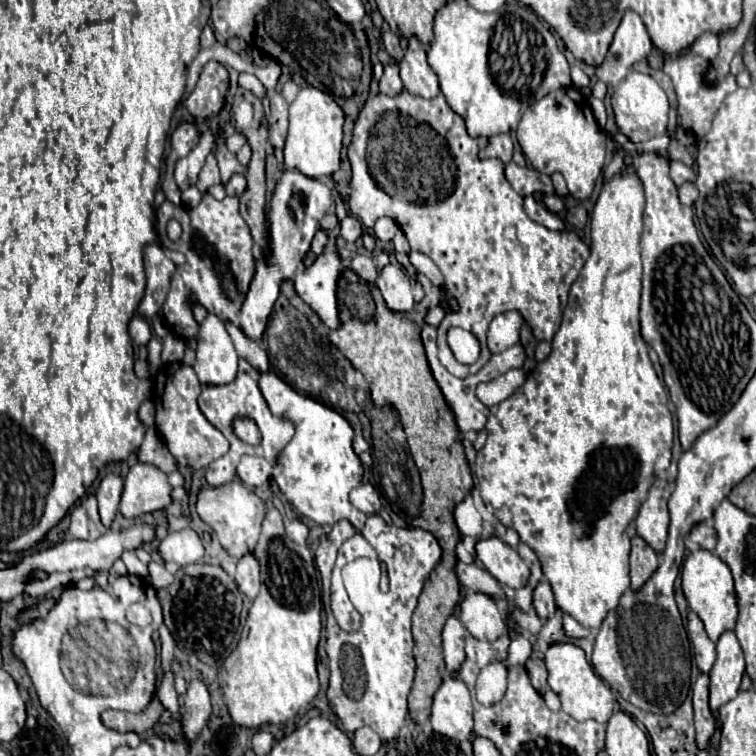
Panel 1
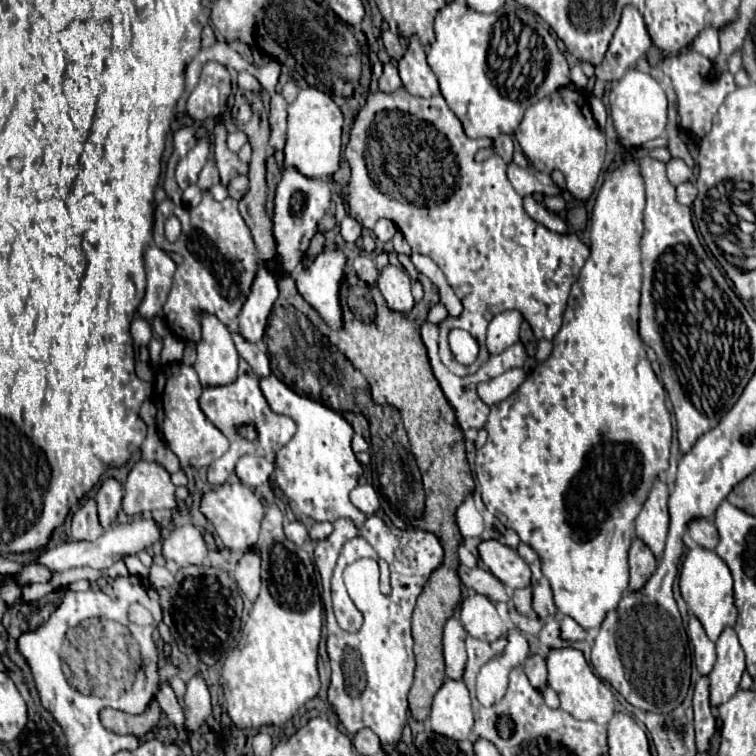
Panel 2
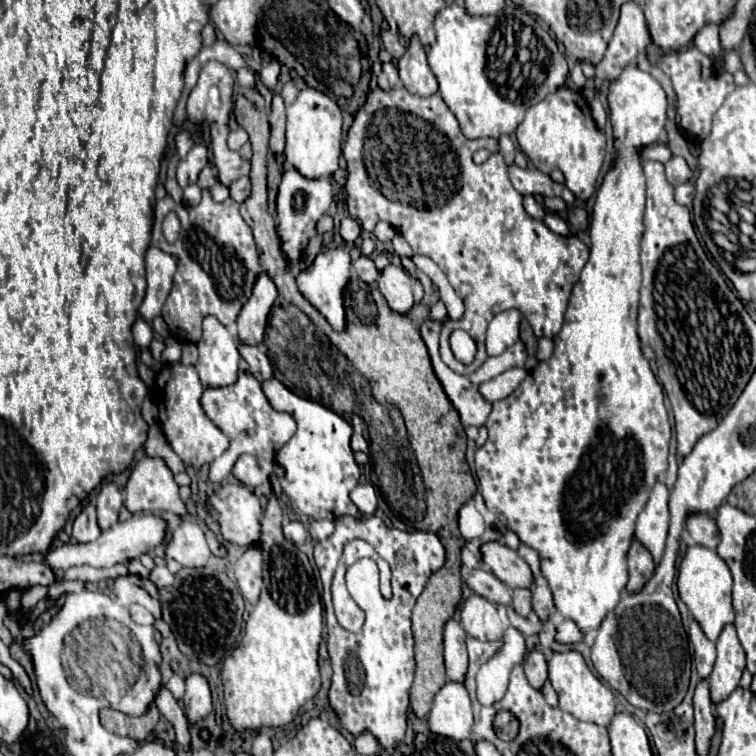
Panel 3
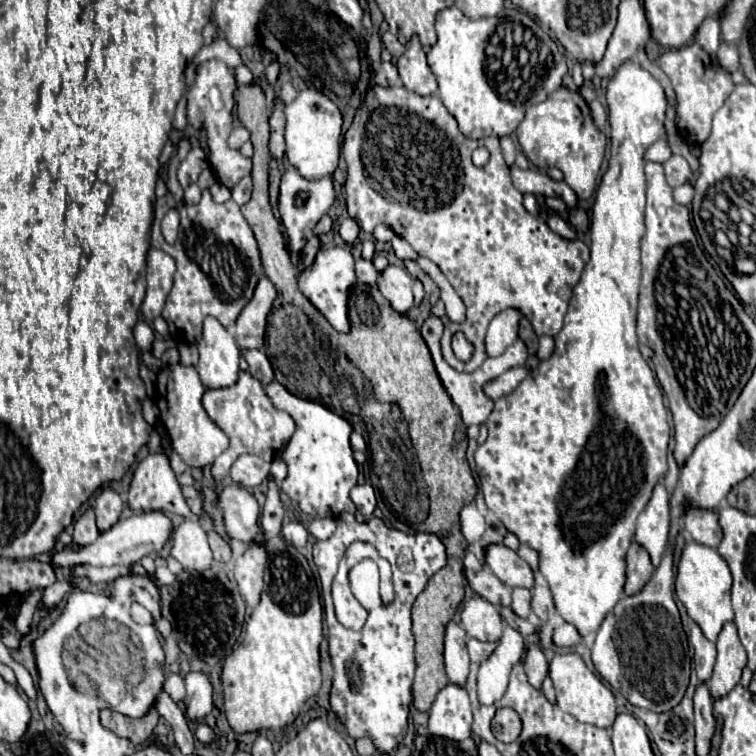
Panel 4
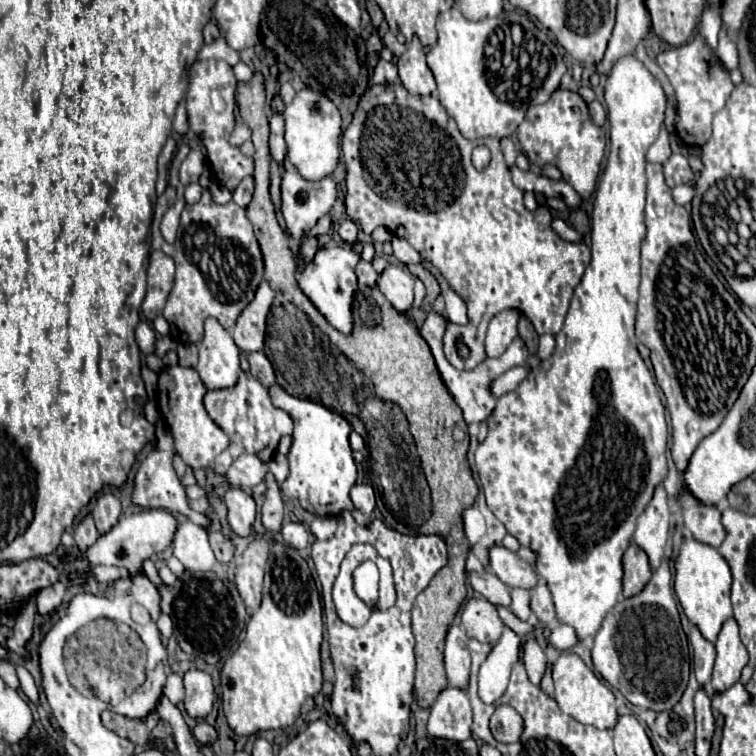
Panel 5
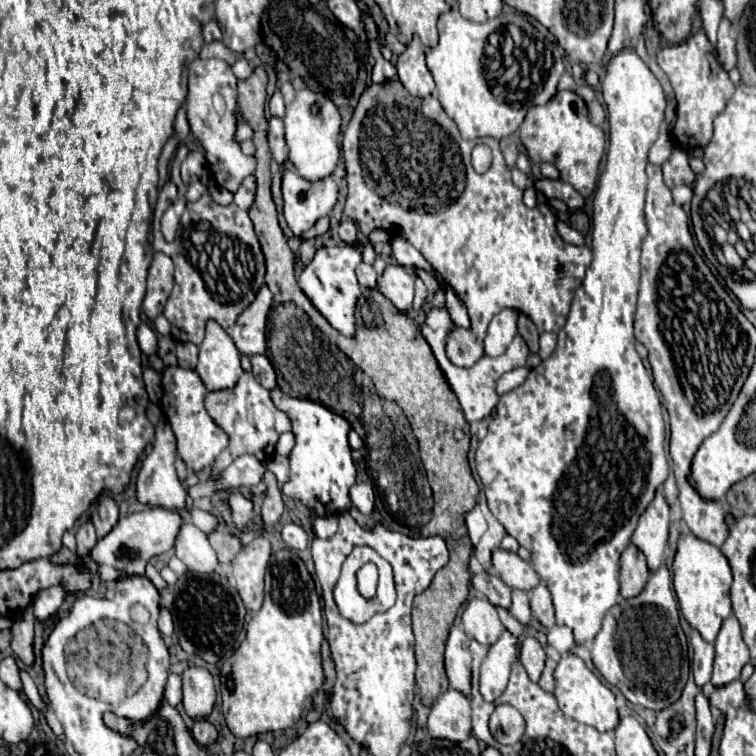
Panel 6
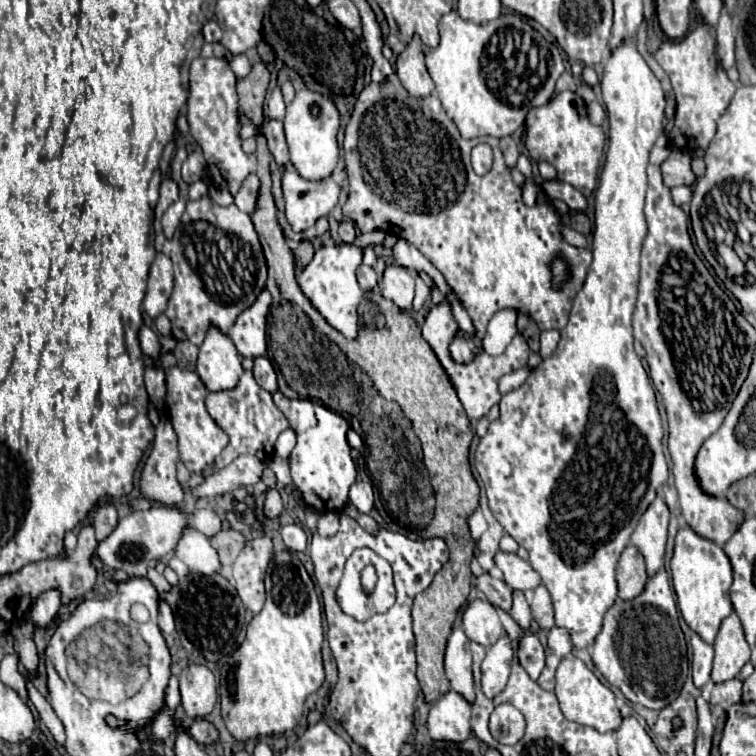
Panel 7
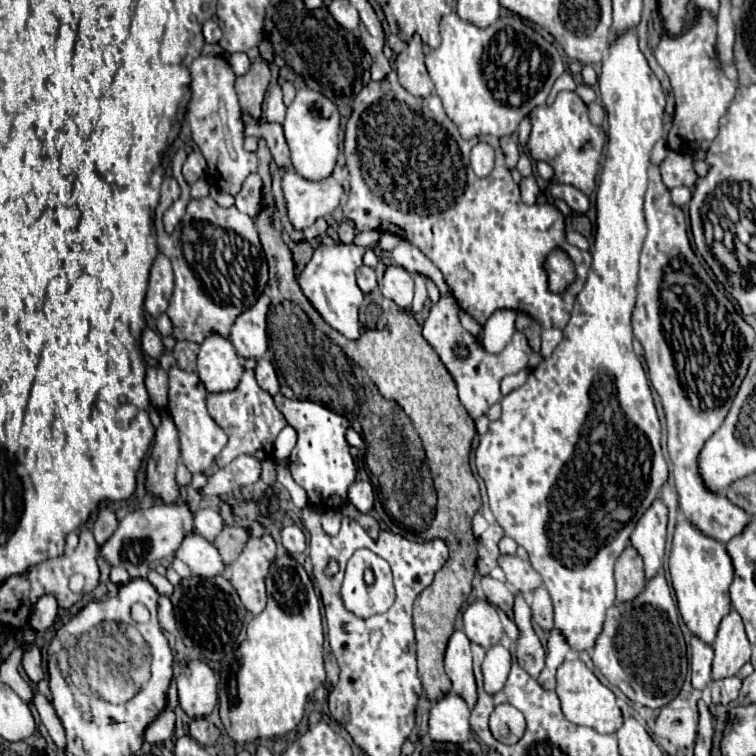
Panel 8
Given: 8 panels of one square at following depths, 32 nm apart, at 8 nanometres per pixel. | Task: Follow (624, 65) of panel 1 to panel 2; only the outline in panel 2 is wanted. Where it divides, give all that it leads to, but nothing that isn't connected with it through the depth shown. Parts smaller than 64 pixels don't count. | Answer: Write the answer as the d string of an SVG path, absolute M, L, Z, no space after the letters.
M624 6L620 24L608 46L604 60L596 66L596 78L616 82L652 46L642 14L634 6Z

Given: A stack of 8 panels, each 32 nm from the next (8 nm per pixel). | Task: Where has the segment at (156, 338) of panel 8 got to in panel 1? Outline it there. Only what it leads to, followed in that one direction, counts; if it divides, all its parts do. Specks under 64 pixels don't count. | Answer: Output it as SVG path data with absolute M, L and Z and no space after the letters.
M134 316L132 322L130 322L130 336L132 336L134 344L138 344L138 346L148 344L148 340L152 338L150 324L142 316Z

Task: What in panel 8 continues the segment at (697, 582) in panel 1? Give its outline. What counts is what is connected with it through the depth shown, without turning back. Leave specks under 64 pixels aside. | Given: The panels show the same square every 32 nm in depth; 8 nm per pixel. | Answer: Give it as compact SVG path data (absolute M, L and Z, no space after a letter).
M680 518L672 536L668 568L670 568L672 588L676 592L678 610L684 624L694 636L704 640L704 644L712 644L716 638L720 620L732 608L728 588L732 584L734 568L726 552L726 546L710 536L704 536L692 522Z

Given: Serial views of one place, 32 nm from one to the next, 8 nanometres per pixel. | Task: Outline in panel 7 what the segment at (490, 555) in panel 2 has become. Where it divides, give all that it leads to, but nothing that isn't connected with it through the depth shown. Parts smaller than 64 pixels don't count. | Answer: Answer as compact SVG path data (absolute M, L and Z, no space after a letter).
M496 554L496 566L504 572L504 580L514 590L526 592L540 584L540 574L530 566L530 562L518 558L518 554Z

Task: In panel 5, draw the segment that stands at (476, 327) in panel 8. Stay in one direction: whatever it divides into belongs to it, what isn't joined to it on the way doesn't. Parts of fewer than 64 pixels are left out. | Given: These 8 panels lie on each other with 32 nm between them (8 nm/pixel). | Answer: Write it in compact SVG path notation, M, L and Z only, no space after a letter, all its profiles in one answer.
M424 262L424 268L428 272L432 272L432 276L438 280L438 284L442 288L442 296L446 300L446 316L448 316L448 320L454 322L454 324L464 326L468 322L468 316L466 316L466 304L462 302L462 298L452 290L452 286L442 278L442 274L430 262Z

